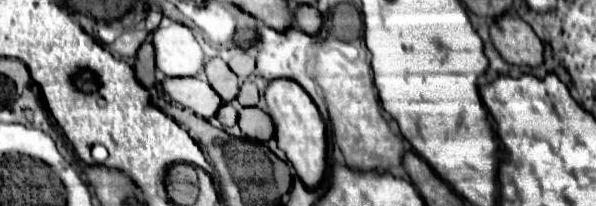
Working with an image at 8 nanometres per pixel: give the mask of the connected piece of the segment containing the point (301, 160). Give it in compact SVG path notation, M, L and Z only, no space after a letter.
M277 78L267 84L263 98L267 104L267 112L275 124L275 140L279 148L287 154L289 162L293 164L297 176L305 182L305 186L317 186L325 172L327 144L325 144L325 124L311 96L295 80Z

